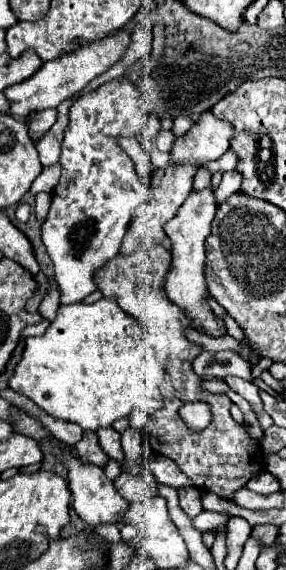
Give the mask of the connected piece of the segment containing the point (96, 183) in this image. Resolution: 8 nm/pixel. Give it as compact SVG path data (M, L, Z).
M112 80L84 94L70 108L70 124L62 142L62 178L52 190L52 204L42 224L42 240L54 262L62 304L80 302L96 290L94 270L120 252L120 244L140 204L150 200L150 186L142 184L134 162L116 144L118 136L148 133L155 137L161 121L150 114L152 100L136 84Z

